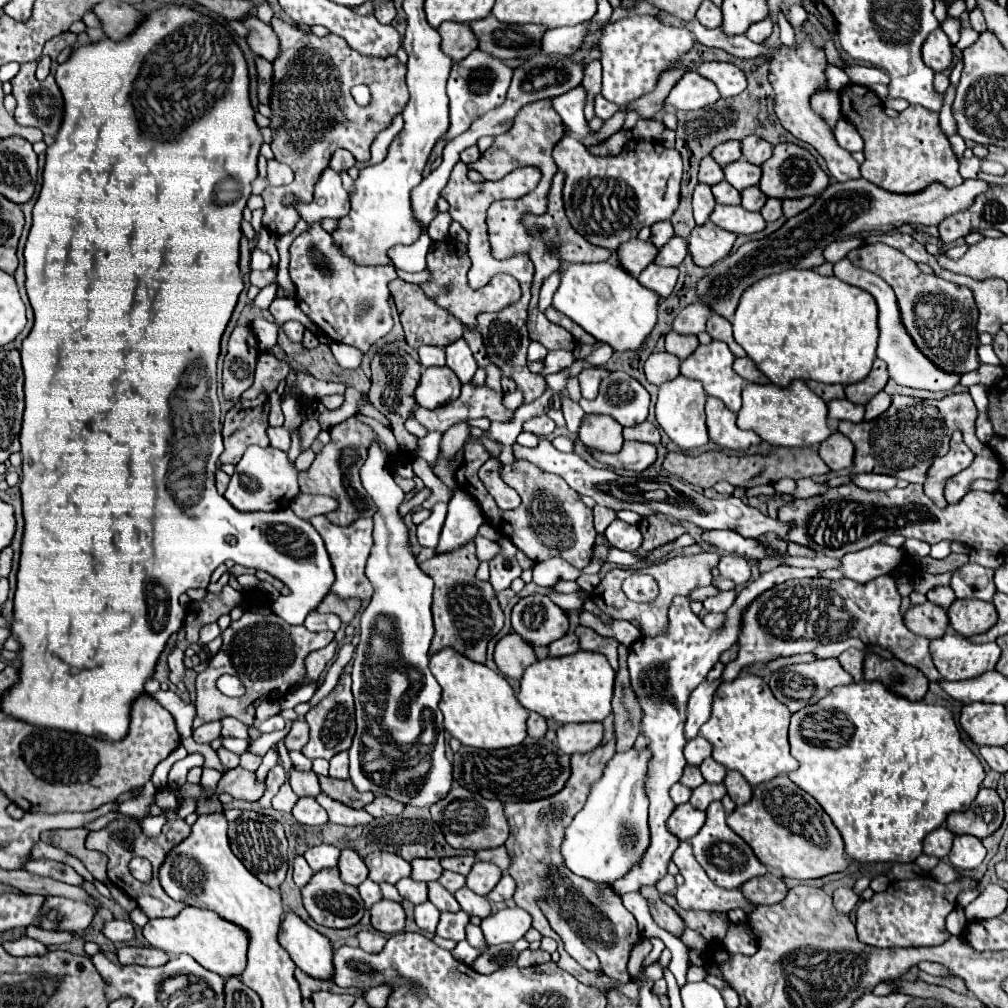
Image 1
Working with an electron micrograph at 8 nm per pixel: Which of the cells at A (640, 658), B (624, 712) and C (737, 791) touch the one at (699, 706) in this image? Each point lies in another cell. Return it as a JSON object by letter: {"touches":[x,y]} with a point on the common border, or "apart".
{"A":{"touches":[685,711]},"B":"apart","C":"apart"}

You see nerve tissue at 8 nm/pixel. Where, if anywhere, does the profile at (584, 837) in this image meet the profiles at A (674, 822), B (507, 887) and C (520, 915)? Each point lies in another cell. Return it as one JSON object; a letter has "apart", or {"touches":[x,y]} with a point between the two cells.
{"A":"apart","B":"apart","C":"apart"}

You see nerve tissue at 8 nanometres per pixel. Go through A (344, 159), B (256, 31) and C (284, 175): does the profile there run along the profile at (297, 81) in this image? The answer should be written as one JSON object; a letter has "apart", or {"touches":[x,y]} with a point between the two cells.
{"A":{"touches":[345,149]},"B":{"touches":[277,39]},"C":{"touches":[290,168]}}

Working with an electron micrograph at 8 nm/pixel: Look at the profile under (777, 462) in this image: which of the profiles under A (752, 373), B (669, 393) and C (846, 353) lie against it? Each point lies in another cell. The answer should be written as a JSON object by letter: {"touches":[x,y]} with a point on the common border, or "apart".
{"A":"apart","B":{"touches":[690,452]},"C":"apart"}

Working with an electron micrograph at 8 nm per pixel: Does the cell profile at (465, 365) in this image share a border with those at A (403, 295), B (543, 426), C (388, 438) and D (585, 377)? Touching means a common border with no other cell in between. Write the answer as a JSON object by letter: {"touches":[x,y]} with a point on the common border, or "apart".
{"A":{"touches":[453,341]},"B":"apart","C":"apart","D":"apart"}

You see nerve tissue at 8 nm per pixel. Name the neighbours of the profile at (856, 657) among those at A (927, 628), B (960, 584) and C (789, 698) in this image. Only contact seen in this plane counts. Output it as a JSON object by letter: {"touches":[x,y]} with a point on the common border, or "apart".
{"A":"apart","B":"apart","C":{"touches":[845,669]}}

